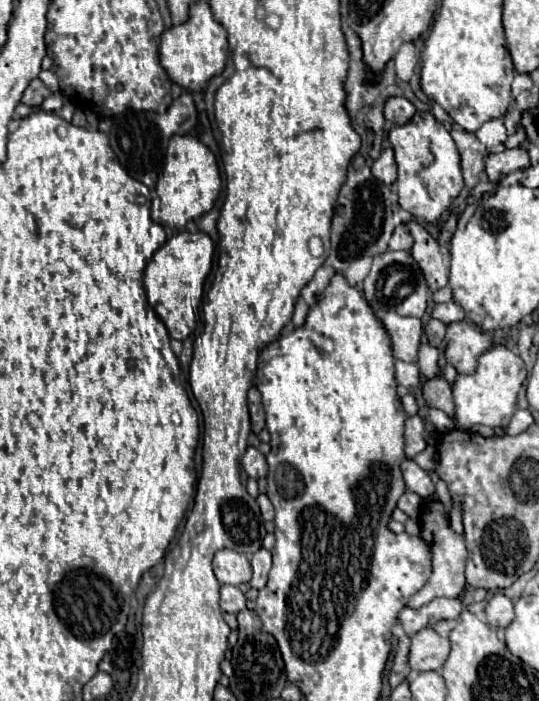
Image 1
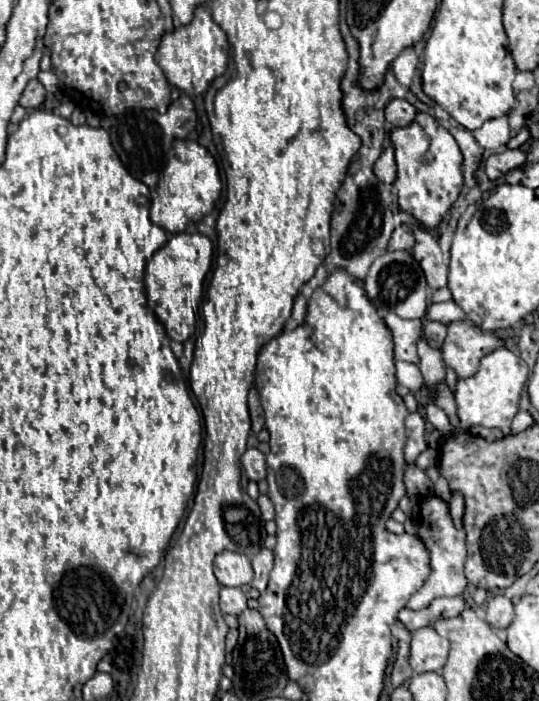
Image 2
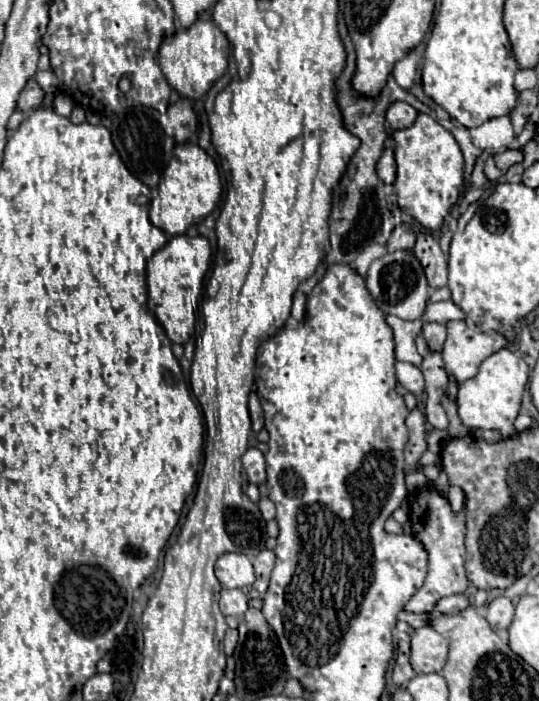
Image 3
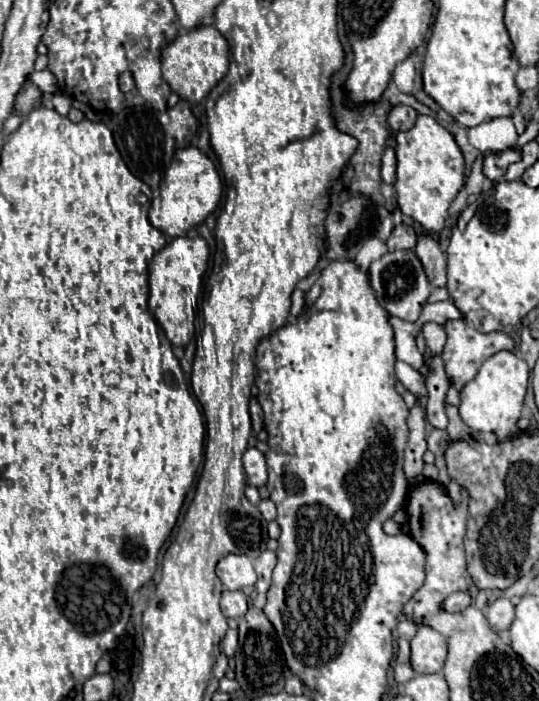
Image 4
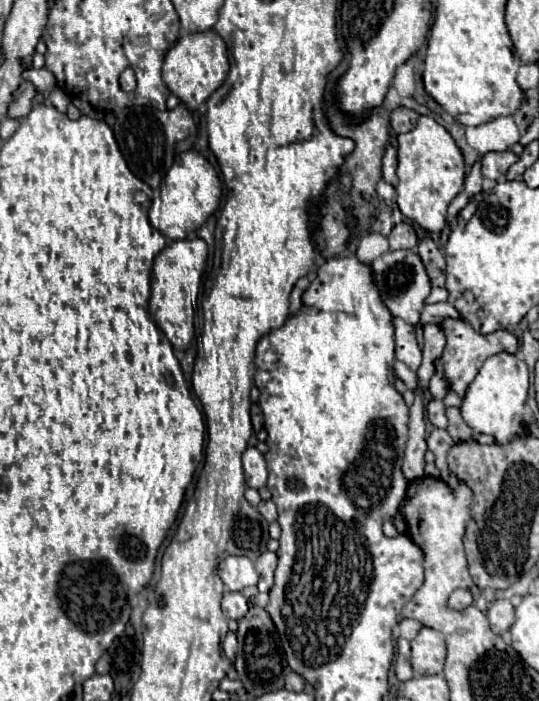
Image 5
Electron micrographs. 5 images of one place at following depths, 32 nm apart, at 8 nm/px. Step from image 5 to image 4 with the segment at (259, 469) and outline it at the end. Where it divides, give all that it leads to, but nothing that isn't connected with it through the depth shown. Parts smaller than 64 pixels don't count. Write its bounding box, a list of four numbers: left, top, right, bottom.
[242,448,266,488]

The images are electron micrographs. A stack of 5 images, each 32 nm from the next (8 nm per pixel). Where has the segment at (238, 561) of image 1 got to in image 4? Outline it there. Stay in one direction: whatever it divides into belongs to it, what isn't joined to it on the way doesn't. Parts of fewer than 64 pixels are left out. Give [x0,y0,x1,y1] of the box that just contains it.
[216,554,256,590]

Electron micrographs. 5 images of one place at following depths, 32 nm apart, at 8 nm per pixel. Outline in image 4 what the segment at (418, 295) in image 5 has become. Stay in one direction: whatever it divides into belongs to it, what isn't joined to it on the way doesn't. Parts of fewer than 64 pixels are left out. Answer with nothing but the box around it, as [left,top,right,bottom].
[368,250,430,322]

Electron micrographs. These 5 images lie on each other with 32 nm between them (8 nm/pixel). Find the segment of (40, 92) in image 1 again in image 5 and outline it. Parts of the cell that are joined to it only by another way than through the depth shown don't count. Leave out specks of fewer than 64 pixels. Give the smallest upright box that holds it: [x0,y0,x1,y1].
[8,80,38,118]

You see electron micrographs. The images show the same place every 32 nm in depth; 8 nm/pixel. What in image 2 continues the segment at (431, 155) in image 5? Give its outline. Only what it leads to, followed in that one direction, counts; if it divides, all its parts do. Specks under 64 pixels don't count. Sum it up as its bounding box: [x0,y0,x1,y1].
[390,112,464,228]

